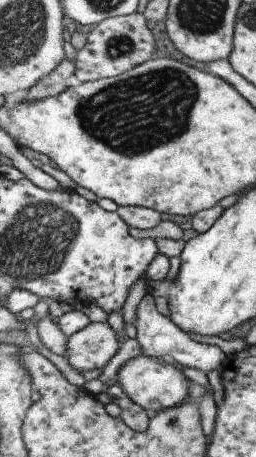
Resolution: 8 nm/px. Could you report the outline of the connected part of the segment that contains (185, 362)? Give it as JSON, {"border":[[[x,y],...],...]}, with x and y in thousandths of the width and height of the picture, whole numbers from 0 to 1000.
{"border":[[[578,639],[531,672],[531,700],[523,702],[523,735],[539,746],[551,775],[566,781],[629,786],[664,779],[703,801],[766,805],[789,814],[855,810],[863,792],[879,786],[875,772],[844,755],[789,753],[742,744],[719,724],[707,724],[664,698],[621,687],[598,665],[598,648]]]}

